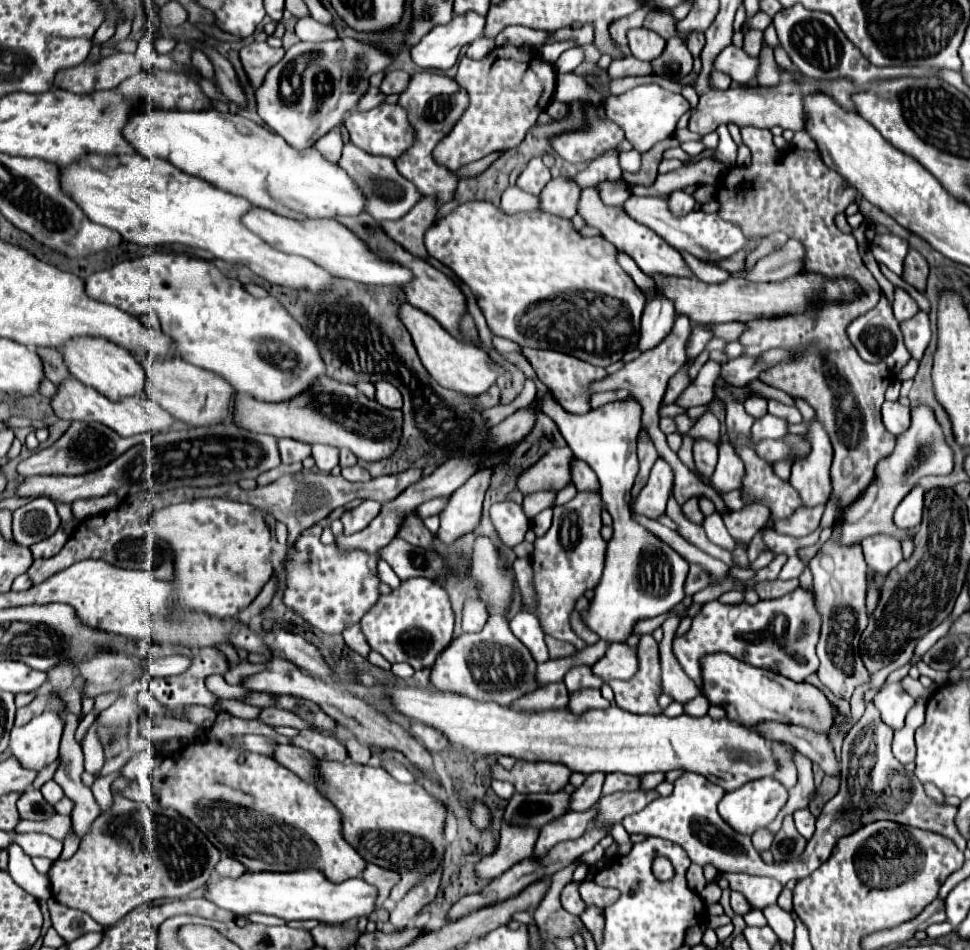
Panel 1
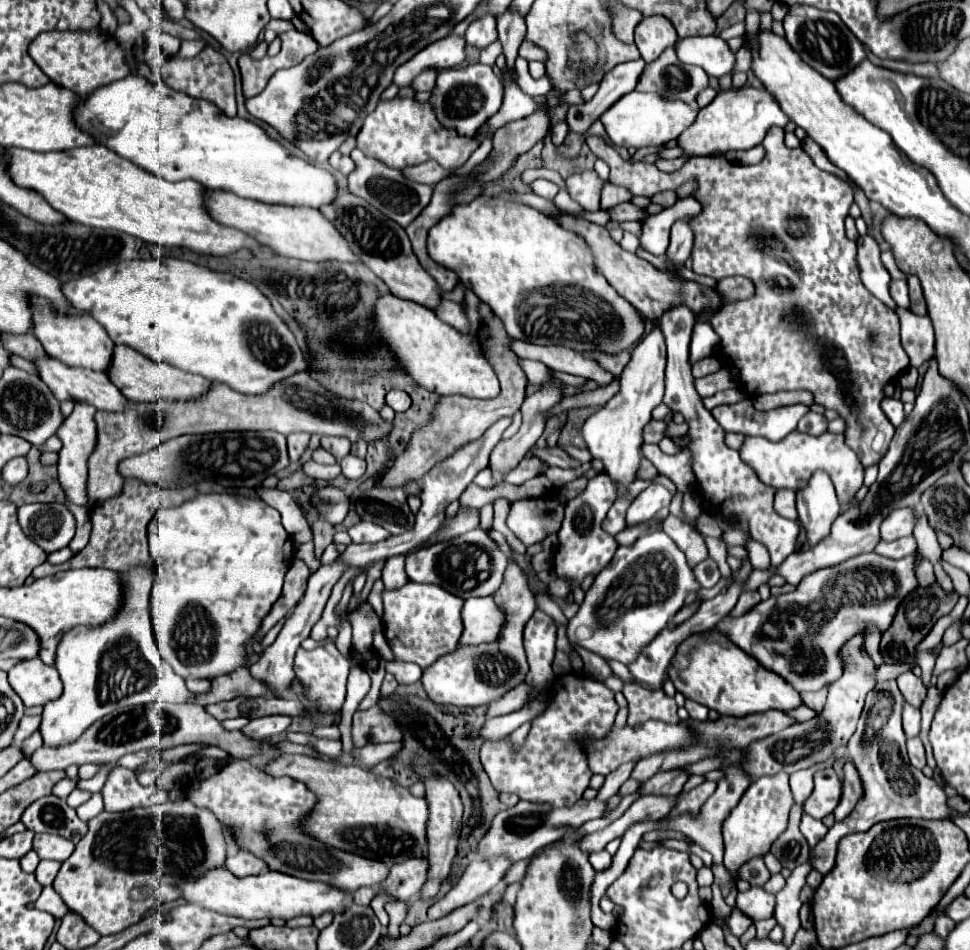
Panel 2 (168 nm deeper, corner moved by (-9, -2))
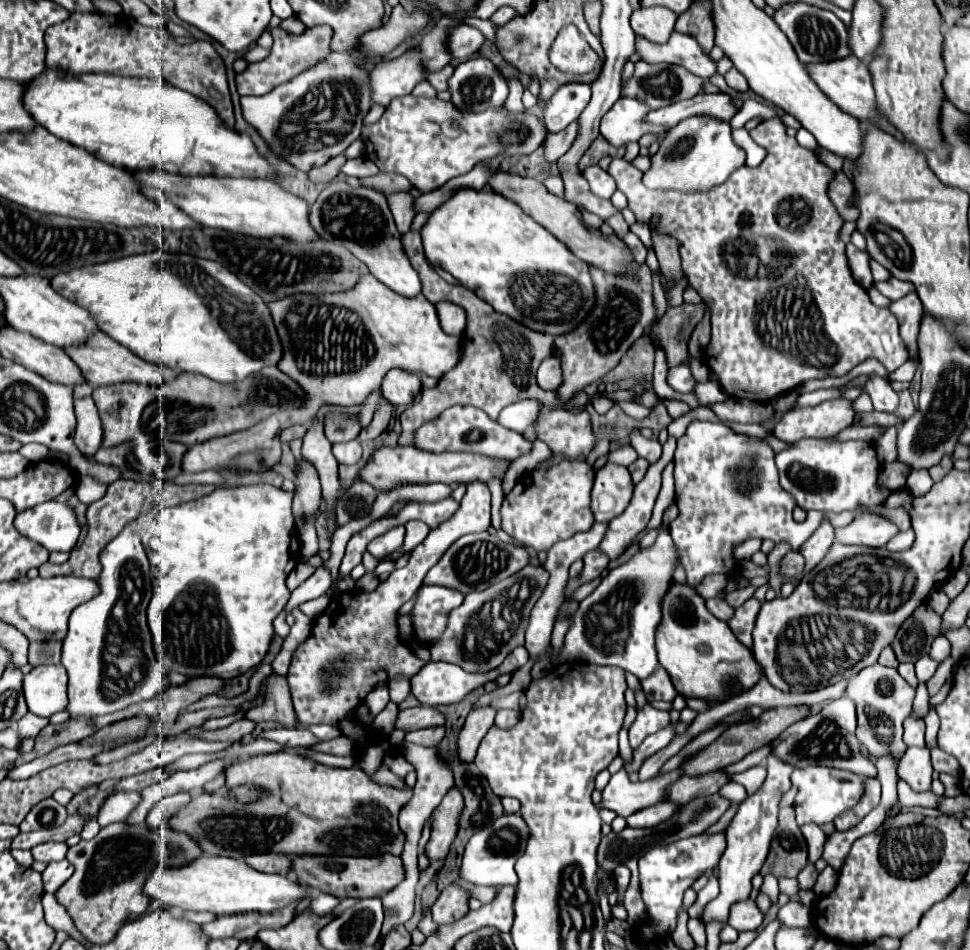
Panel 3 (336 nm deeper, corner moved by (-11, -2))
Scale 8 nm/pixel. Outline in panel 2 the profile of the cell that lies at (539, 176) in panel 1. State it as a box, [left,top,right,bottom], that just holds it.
[532,179,558,199]

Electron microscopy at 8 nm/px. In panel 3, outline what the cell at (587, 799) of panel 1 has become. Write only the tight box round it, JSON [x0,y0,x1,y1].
[624,725,674,775]

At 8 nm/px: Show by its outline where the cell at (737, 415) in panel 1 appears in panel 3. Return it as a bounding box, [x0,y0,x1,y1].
[776,439,910,531]

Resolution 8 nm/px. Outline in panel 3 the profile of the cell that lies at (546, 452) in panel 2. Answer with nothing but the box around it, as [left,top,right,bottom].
[416,405,532,459]

